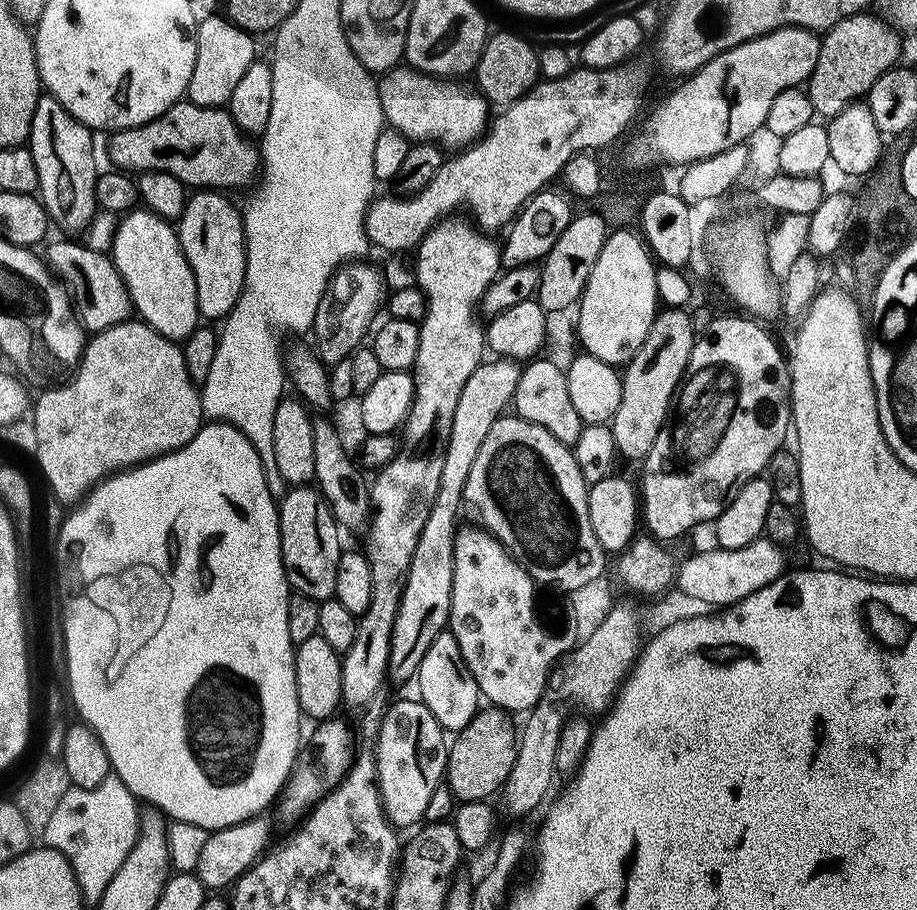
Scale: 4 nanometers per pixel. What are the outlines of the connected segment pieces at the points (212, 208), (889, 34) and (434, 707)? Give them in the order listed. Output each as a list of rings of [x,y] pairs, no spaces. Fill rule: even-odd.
[[[196,190],[187,197],[184,212],[178,219],[178,235],[182,254],[194,274],[196,283],[196,305],[205,321],[223,321],[238,302],[244,289],[244,271],[247,252],[244,250],[244,218],[239,207],[235,208],[220,190]]]
[[[863,11],[856,16],[847,16],[823,33],[818,62],[814,62],[814,70],[806,81],[812,111],[817,117],[831,118],[846,110],[846,106],[867,97],[870,86],[874,86],[886,70],[897,67],[901,33],[887,19],[879,20],[868,15],[867,11]]]
[[[444,629],[435,636],[430,649],[423,655],[415,676],[418,682],[419,699],[430,710],[443,731],[447,733],[450,731],[450,734],[460,732],[476,717],[482,706],[480,687],[465,665],[458,640],[449,629]]]

